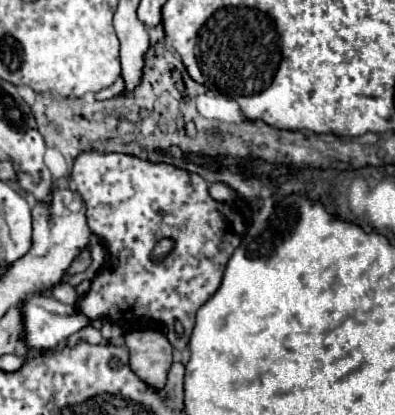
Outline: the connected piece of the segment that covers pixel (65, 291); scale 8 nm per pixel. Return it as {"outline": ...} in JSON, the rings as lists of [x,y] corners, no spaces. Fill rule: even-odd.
{"outline":[[[58,284],[58,286],[52,290],[52,296],[58,298],[60,302],[76,304],[76,290],[74,290],[70,284]]]}

